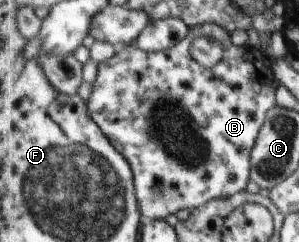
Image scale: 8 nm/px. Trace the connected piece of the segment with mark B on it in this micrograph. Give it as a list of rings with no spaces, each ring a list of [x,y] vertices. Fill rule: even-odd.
[[[209,24],[197,26],[190,29],[190,34],[184,42],[180,42],[174,48],[163,51],[147,51],[141,49],[136,44],[121,47],[114,55],[114,58],[101,62],[99,64],[99,76],[93,86],[93,92],[89,100],[90,114],[97,119],[98,124],[102,126],[109,135],[114,146],[126,155],[126,158],[133,165],[135,178],[138,184],[138,202],[141,203],[141,212],[145,214],[148,221],[166,220],[168,216],[177,214],[180,210],[188,208],[188,210],[197,209],[206,206],[208,202],[212,202],[217,198],[232,198],[236,194],[244,193],[249,190],[252,184],[252,152],[256,148],[260,131],[268,118],[268,112],[277,106],[276,89],[278,78],[274,72],[273,66],[268,63],[268,56],[258,48],[248,48],[248,46],[236,46],[232,40],[232,34],[219,24]],[[210,36],[218,42],[222,42],[224,46],[225,56],[220,64],[216,64],[214,68],[206,68],[202,66],[194,56],[192,56],[192,46],[198,38]]]

